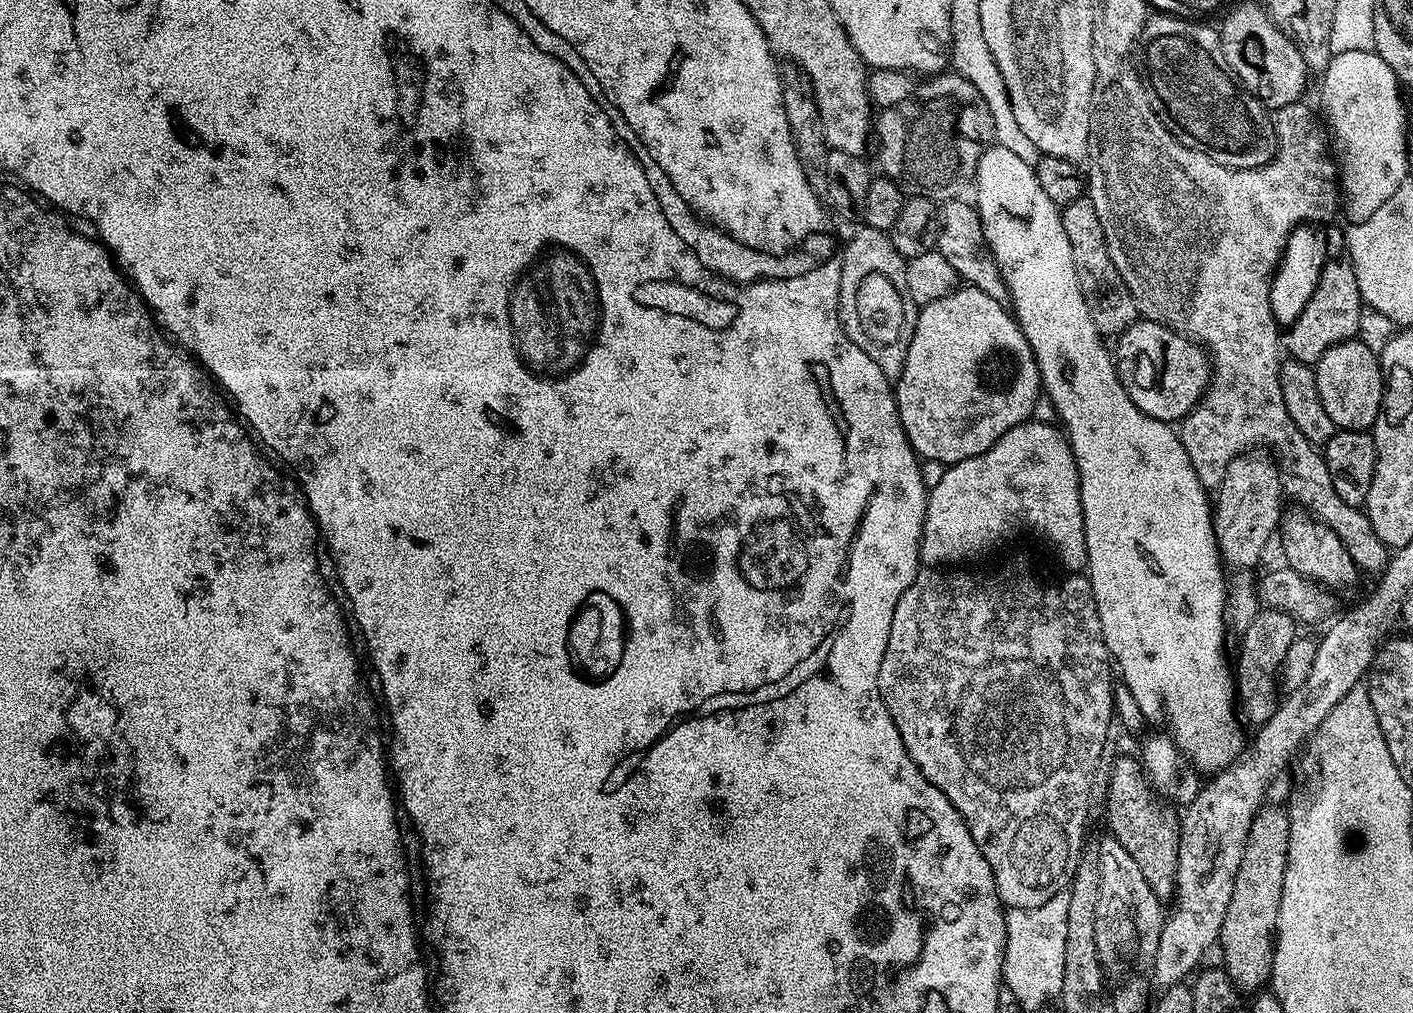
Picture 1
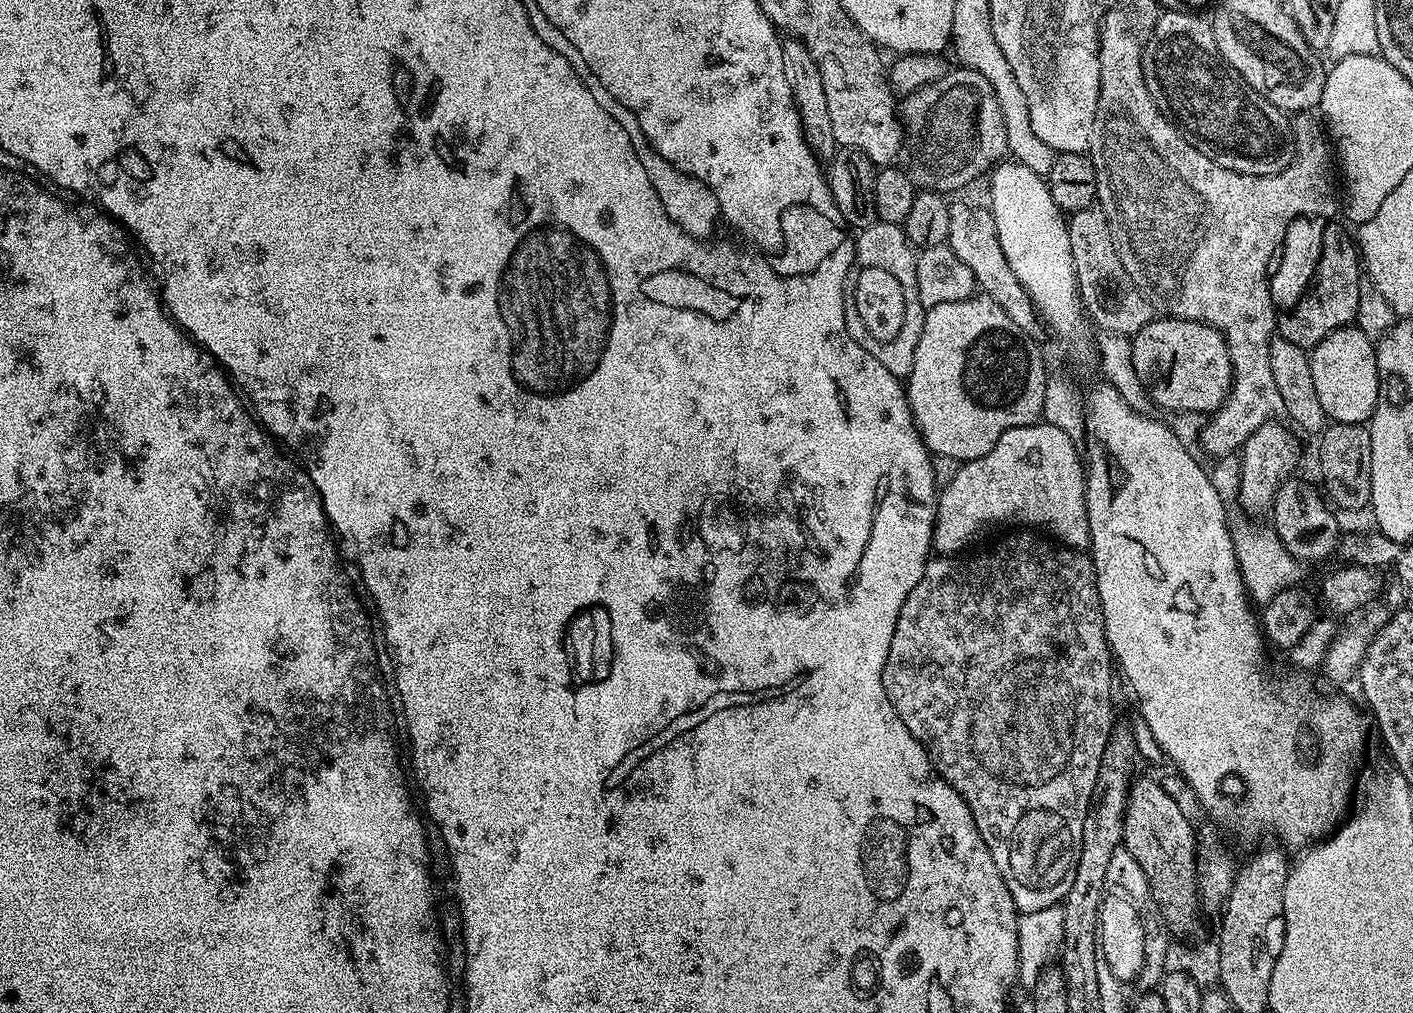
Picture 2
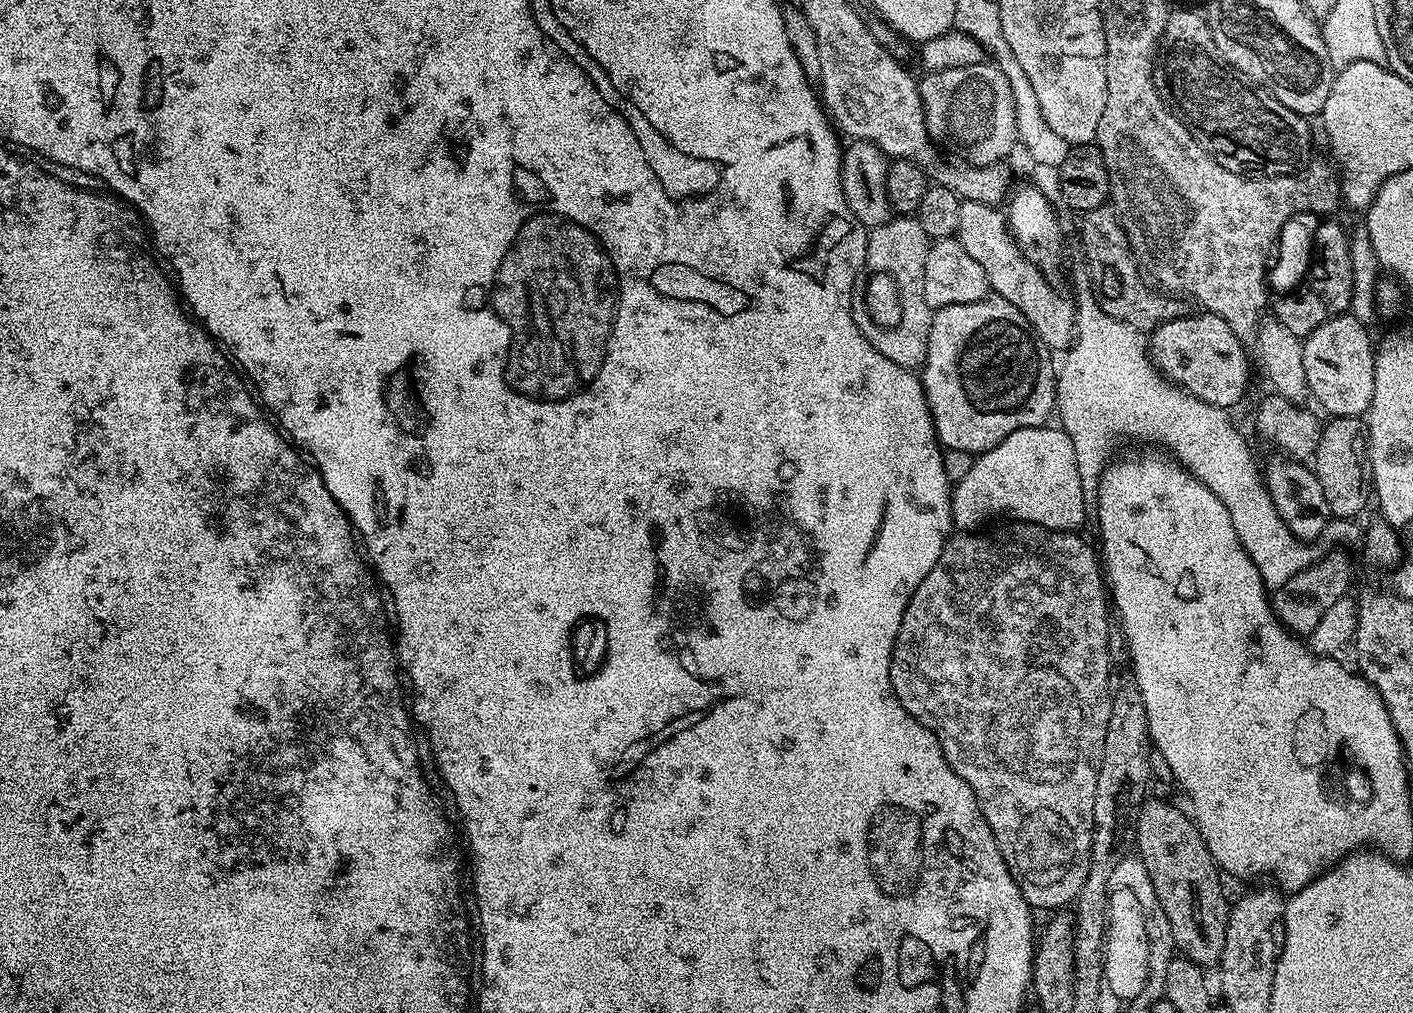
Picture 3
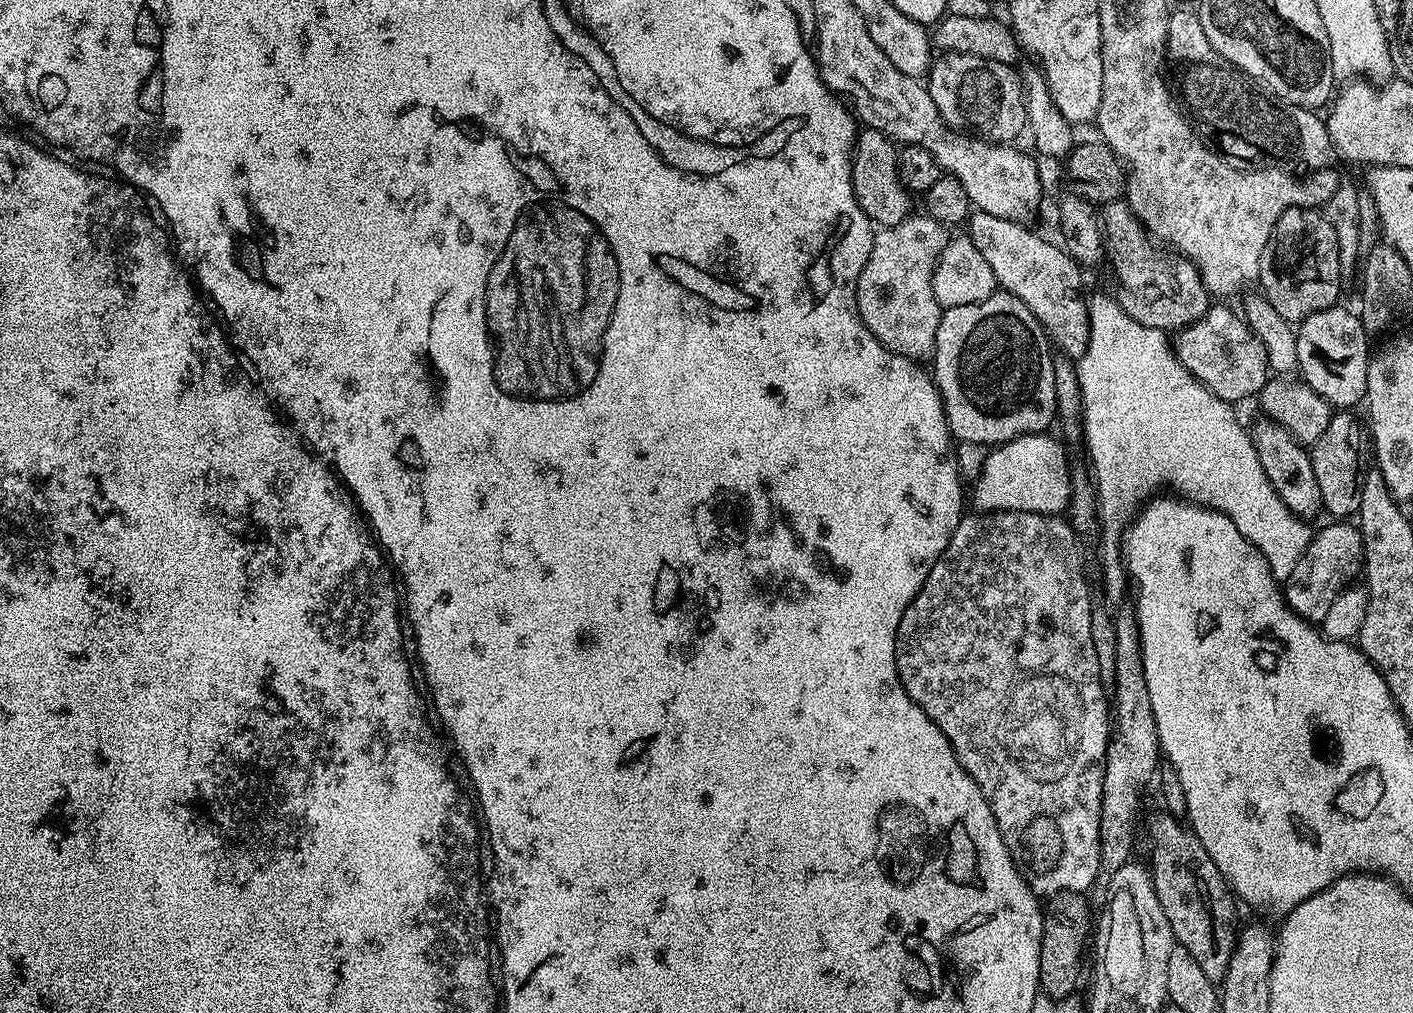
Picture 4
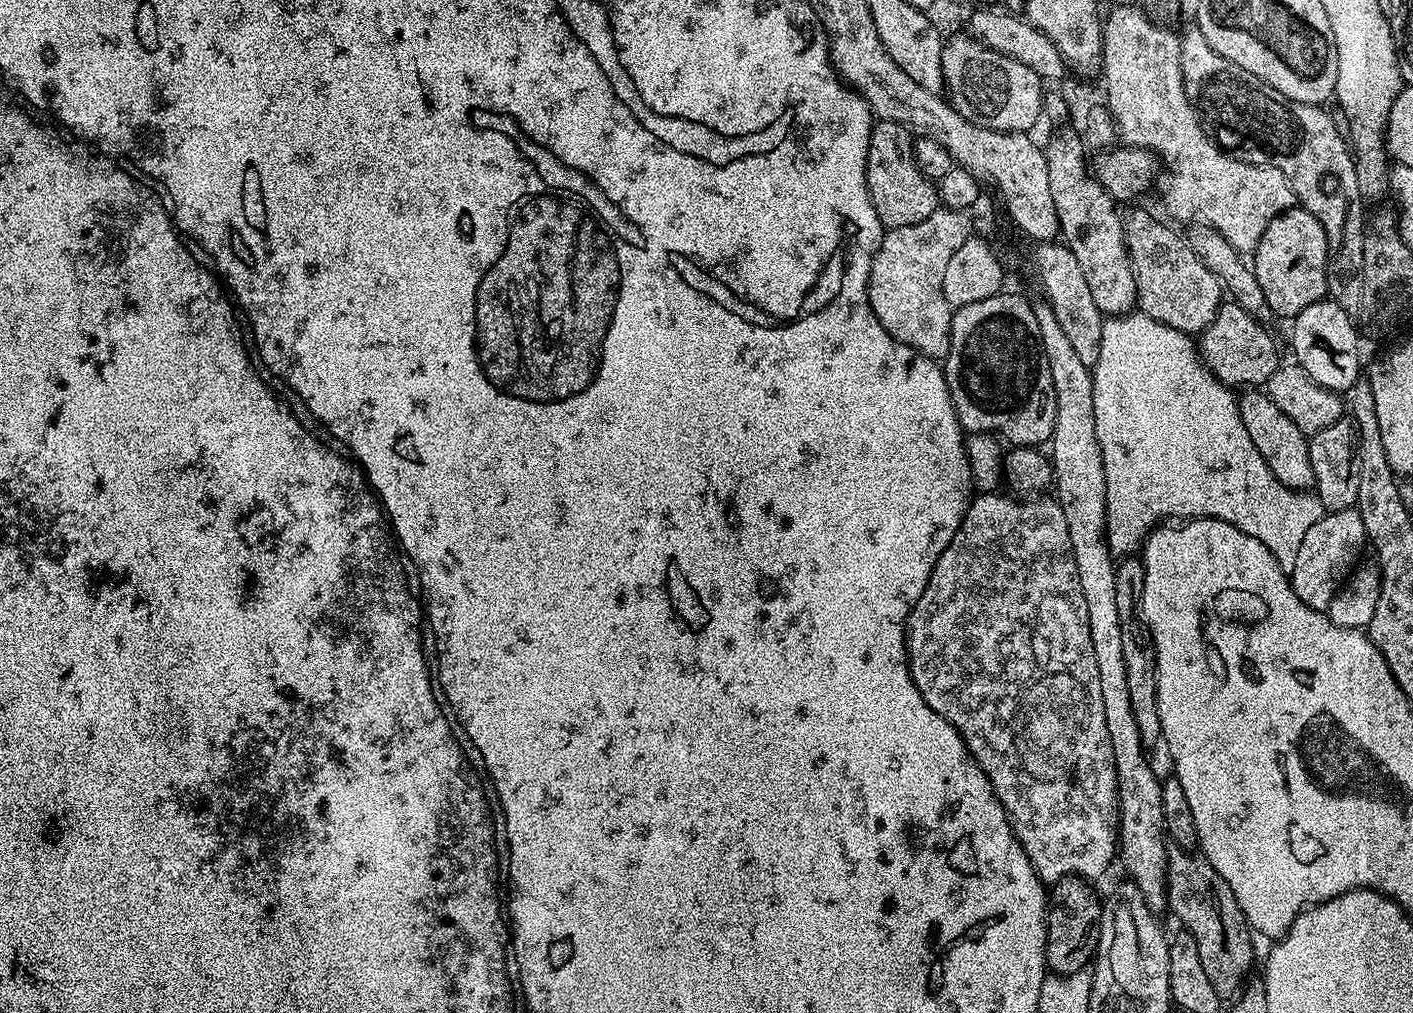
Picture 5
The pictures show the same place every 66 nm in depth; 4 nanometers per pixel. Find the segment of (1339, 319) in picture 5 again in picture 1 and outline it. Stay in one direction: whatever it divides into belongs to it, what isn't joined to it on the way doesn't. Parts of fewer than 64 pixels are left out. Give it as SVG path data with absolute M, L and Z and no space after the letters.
M1353 338L1330 346L1330 350L1326 350L1326 354L1322 354L1322 358L1314 367L1322 406L1326 406L1326 414L1330 414L1337 429L1349 432L1362 432L1371 429L1378 418L1380 399L1384 397L1384 373L1380 370L1379 355L1372 352L1369 346L1364 345L1359 338Z

